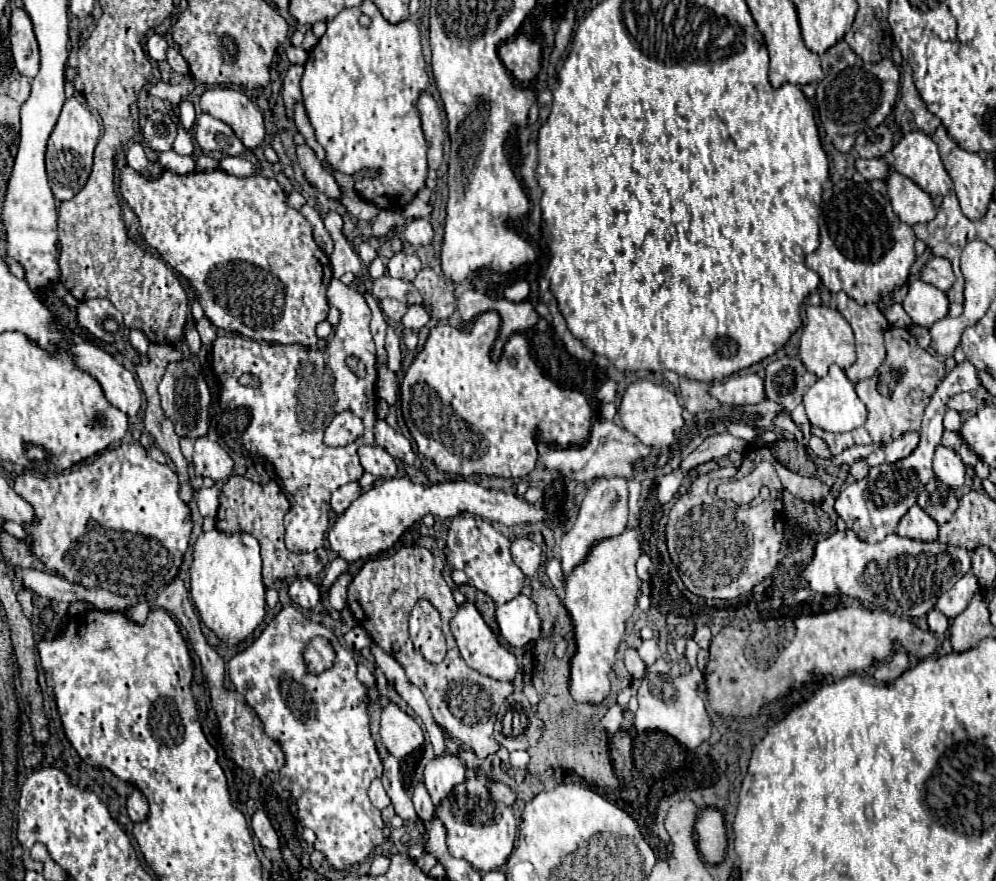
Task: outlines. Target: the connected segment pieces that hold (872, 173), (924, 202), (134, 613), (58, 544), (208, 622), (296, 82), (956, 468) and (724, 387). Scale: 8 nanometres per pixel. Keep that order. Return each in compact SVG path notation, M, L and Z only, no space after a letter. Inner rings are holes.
M858 157L854 167L868 181L872 181L872 179L884 179L886 173L888 173L888 163L884 159L860 159Z
M892 173L888 179L888 197L894 207L894 213L908 225L932 221L938 209L932 203L932 197L922 191L912 179Z
M145 601L130 608L128 611L126 611L125 614L133 622L144 623L150 609L151 609L151 603L149 601Z
M122 443L120 447L114 447L114 449L106 449L102 451L94 461L86 463L76 463L72 469L60 473L60 475L54 475L54 477L36 477L34 473L26 471L22 475L18 475L14 479L14 491L24 497L32 507L34 507L34 515L36 519L32 523L26 523L24 525L24 531L26 531L26 543L32 551L32 555L42 561L48 569L56 571L60 577L64 577L66 581L70 583L78 583L78 585L84 585L84 587L102 587L102 589L108 589L112 593L120 593L120 595L128 595L128 597L134 597L134 595L144 595L148 599L152 599L166 583L170 583L176 575L178 575L178 569L182 565L182 557L188 549L188 541L190 541L190 533L192 533L192 521L190 521L190 507L180 499L178 495L178 477L176 473L170 469L170 465L162 465L158 461L154 461L148 451L142 447L142 445L134 445L134 443ZM156 541L162 545L162 549L154 549L156 547Z
M218 529L202 533L194 543L194 563L190 567L190 595L204 625L228 645L248 639L264 621L266 601L262 583L260 545L250 533L226 535Z
M290 65L286 71L286 77L282 81L282 97L286 103L286 113L292 117L292 105L294 101L300 101L300 77L302 77L304 65Z
M940 445L936 451L936 457L934 457L934 473L948 487L960 489L964 485L966 467L964 467L964 463L956 451Z
M732 375L712 385L710 395L722 405L756 405L766 399L764 379L758 375Z

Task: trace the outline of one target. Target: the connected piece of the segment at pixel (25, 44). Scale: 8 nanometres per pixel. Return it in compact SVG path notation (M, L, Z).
M22 7L14 9L10 17L10 43L12 43L10 45L12 57L14 57L18 71L26 77L34 77L40 67L38 43L34 37L32 21Z

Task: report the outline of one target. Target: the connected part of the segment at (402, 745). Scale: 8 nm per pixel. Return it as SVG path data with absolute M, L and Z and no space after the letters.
M394 703L382 709L380 735L386 749L398 759L404 759L424 743L424 733L420 725Z

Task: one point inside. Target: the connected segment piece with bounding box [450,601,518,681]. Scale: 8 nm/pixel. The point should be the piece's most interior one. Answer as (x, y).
(479, 647)

